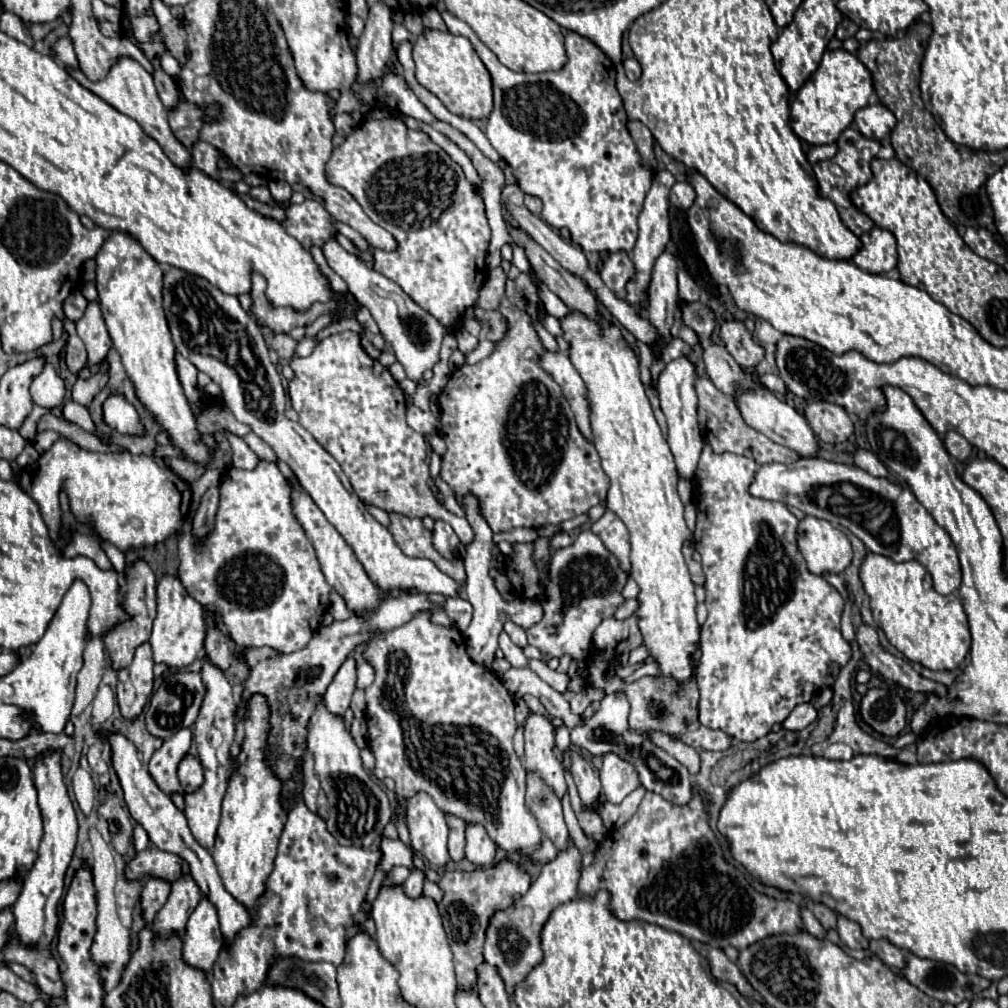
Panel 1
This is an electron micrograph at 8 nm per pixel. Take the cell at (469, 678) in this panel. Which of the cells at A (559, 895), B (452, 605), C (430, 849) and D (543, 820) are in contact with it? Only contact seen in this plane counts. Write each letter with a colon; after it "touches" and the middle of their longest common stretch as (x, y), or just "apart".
A: touches (551, 859)
B: touches (457, 628)
C: touches (429, 796)
D: touches (534, 816)

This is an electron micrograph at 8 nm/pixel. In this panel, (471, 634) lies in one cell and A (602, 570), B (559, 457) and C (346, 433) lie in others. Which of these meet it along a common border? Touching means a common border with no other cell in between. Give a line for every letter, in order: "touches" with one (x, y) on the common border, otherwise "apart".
A: touches (540, 618)
B: touches (479, 508)
C: touches (472, 530)

